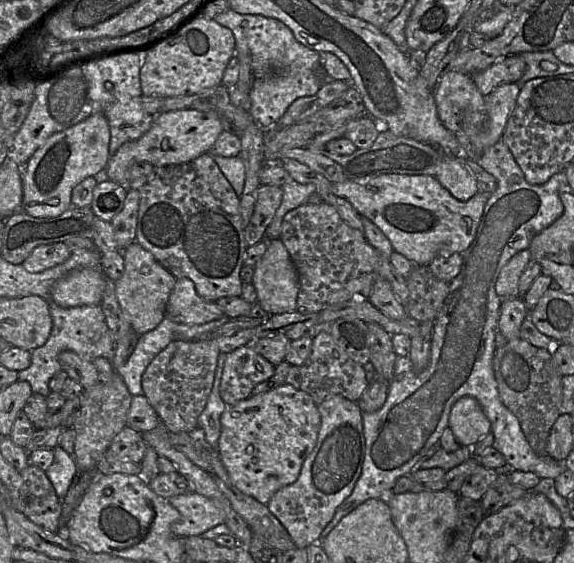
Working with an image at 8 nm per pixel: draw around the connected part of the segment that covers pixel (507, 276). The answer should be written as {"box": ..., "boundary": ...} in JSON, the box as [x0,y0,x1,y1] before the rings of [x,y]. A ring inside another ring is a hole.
{"box":[495,249,530,298],"boundary":[[[524,249],[515,254],[501,269],[495,285],[496,293],[500,298],[519,297],[519,279],[530,259],[530,251]]]}

